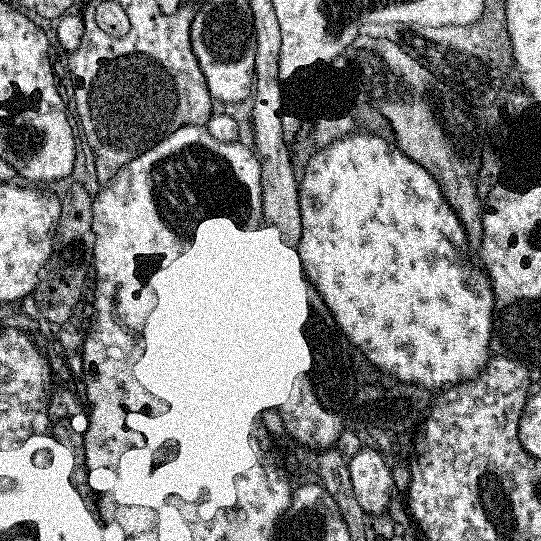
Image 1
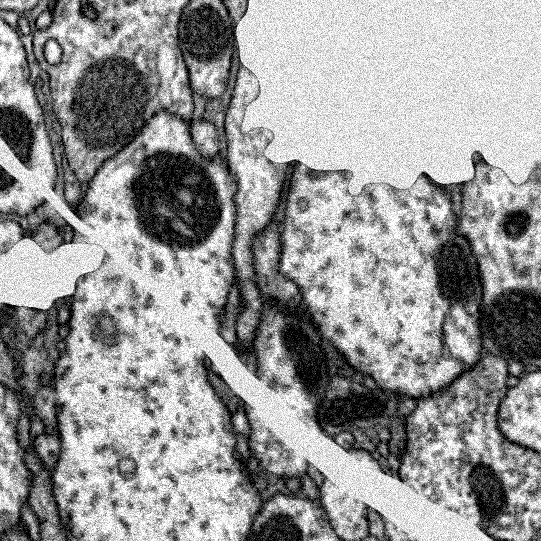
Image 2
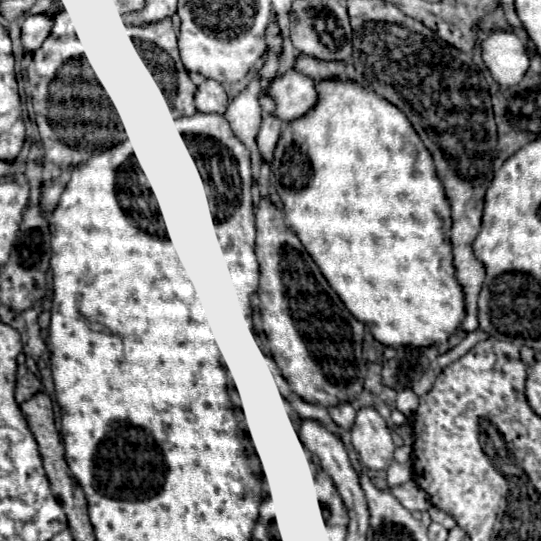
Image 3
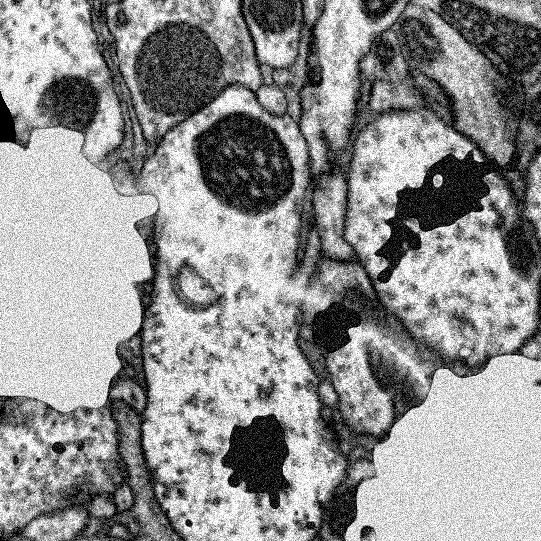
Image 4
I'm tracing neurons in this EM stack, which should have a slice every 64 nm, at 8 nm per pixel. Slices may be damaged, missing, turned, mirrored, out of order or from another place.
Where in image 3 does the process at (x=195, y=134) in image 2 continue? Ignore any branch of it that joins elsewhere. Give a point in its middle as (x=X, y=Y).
(x=211, y=98)

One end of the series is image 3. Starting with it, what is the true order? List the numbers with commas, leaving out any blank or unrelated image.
3, 1, 4, 2

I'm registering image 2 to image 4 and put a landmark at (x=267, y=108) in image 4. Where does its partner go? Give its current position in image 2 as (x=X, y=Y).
(x=196, y=142)

